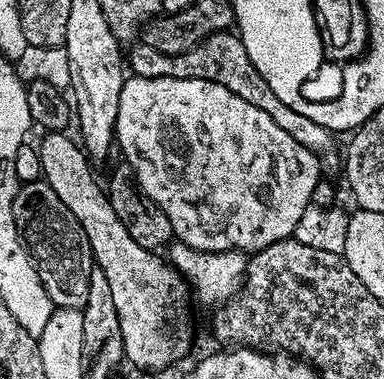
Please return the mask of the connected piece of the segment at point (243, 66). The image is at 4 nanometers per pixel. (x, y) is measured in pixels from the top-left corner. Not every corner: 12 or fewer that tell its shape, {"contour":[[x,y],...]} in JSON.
{"contour":[[236,32],[196,52],[134,44],[127,69],[143,79],[214,81],[267,111],[315,155],[334,134],[291,111],[259,75]]}

